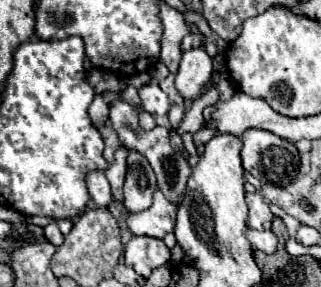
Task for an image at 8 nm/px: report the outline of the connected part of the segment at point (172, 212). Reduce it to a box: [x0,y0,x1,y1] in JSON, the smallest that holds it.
[126,191,176,239]

